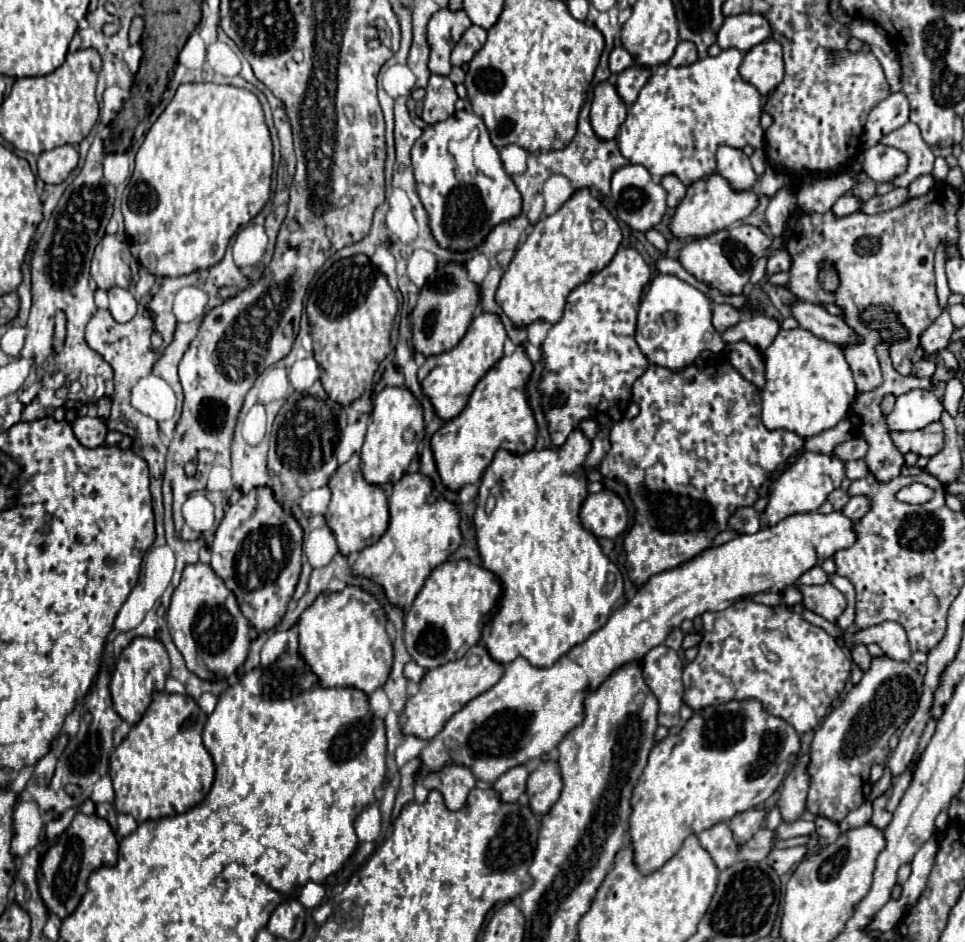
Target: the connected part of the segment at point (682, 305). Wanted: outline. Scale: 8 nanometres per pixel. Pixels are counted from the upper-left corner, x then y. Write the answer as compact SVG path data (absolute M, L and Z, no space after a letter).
M659 274L643 296L635 338L651 364L669 370L683 370L693 364L703 350L721 352L725 346L721 334L711 324L711 300L707 294L671 274Z

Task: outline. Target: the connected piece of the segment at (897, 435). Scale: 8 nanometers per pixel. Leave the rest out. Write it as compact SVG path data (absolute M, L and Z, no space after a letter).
M931 422L929 426L913 432L889 432L893 444L901 454L913 452L917 456L931 458L943 448L943 426L941 422Z

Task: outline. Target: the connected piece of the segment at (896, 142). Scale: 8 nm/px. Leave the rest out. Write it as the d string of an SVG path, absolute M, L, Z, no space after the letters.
M907 122L905 126L901 126L901 128L893 130L891 134L884 136L880 143L895 147L897 150L903 150L909 158L907 170L891 182L893 186L905 186L907 188L917 176L931 174L935 156L933 156L931 148L927 146L925 140L921 138L921 132L919 132L917 124Z

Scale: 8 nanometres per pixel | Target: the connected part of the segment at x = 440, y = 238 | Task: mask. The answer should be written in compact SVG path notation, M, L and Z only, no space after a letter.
M457 110L447 120L427 126L411 152L417 192L425 210L429 212L431 232L443 248L451 248L457 252L473 250L493 226L515 218L521 212L521 194L505 172L497 174L497 178L481 174L473 178L473 182L459 182L455 178L455 158L453 154L449 154L447 144L453 136L471 134L477 124L483 122L473 112Z

